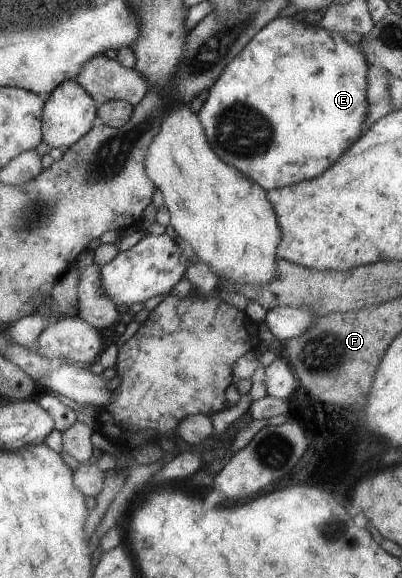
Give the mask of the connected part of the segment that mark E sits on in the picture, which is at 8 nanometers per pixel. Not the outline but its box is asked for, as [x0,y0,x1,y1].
[199,16,369,191]

